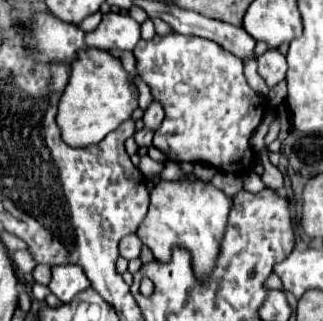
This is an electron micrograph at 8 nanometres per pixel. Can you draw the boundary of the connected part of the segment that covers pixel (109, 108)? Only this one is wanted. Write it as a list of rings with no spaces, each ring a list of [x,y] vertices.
[[[85,49],[77,57],[77,61],[71,65],[71,77],[67,83],[67,89],[59,101],[59,113],[57,113],[57,125],[61,129],[61,137],[71,147],[87,147],[93,143],[99,143],[107,133],[117,129],[121,123],[131,119],[131,113],[137,109],[137,85],[133,85],[133,77],[123,69],[121,61],[107,51],[101,49]]]

